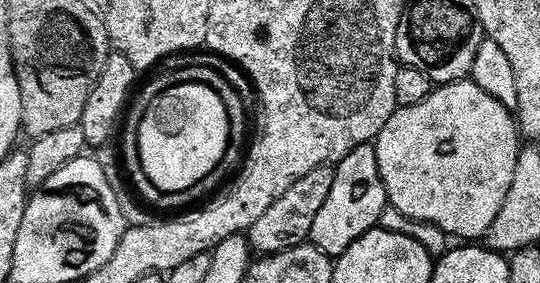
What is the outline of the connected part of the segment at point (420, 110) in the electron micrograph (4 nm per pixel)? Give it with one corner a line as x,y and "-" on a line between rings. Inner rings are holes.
465,80
437,85
432,94
426,96
426,100
422,100
422,104
399,107
396,114
390,116
383,132
376,137
374,145
378,152
378,168
382,172
382,184
388,193
389,207
402,212
402,216
406,216
410,220
429,222
442,228
442,232
446,232
453,239
460,238
456,240
463,240
465,243
472,244
477,240
487,239
490,224
494,224
494,220
498,220
498,212
502,212
502,204
506,204
506,196
510,196
510,188
514,184
514,172
518,169
518,160
522,149
522,135
513,111
508,110
502,104
498,104
498,100
494,100
494,96
482,92
482,88
478,88
478,84
474,84
471,80

